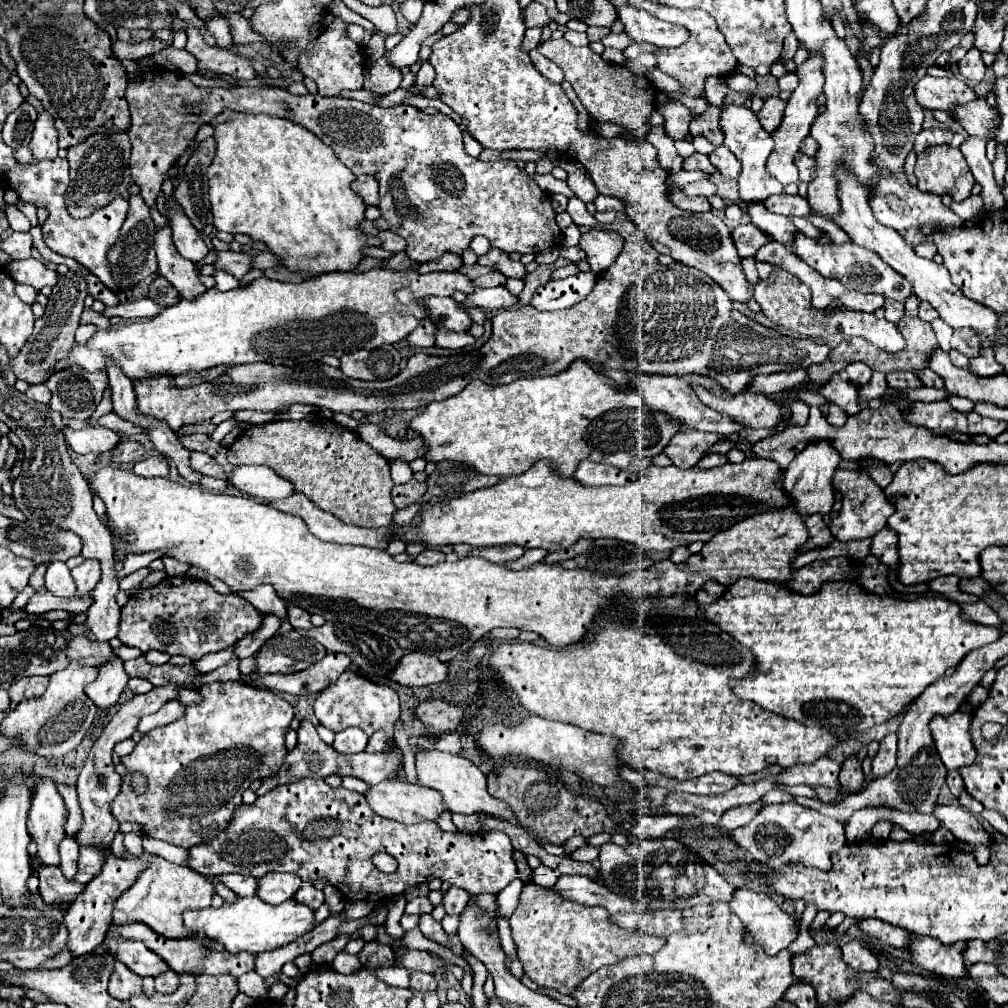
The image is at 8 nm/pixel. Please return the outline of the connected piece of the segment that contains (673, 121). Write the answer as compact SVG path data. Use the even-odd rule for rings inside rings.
M674 101L674 103L668 103L666 107L660 107L660 113L666 119L664 129L670 139L676 141L676 139L686 139L690 135L688 123L692 119L692 113L680 101Z

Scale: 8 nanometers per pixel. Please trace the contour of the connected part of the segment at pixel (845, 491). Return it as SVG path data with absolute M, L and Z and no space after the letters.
M836 470L832 479L832 486L842 491L842 509L836 519L830 521L830 531L838 541L854 541L854 539L870 539L880 529L886 527L888 517L894 513L894 507L884 497L884 491L876 482L860 470Z

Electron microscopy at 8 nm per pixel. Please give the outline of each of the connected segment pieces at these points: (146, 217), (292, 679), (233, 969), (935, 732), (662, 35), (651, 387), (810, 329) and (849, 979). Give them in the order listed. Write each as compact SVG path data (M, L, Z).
M130 195L130 211L120 229L120 239L114 245L114 249L110 249L110 253L108 253L108 261L112 265L114 279L118 279L118 283L122 287L126 287L126 289L134 287L148 275L156 273L158 265L156 265L156 255L154 255L154 229L156 229L156 225L148 213L148 205L144 203L144 199L140 195Z
M328 653L322 661L314 663L306 671L298 671L298 673L290 673L290 675L278 675L278 673L252 675L252 679L244 681L244 683L254 685L254 687L262 687L262 689L280 691L280 693L290 693L290 695L308 695L308 693L324 691L348 667L350 667L348 655Z
M128 923L128 925L110 925L110 931L116 937L122 939L140 939L150 951L154 951L158 957L162 957L170 969L174 969L176 973L188 973L188 975L242 975L246 971L254 969L254 955L250 953L236 953L230 955L228 951L216 951L216 949L208 949L204 947L204 943L198 937L184 937L184 939L166 939L162 935L158 935L156 931L152 931L150 927L142 925L142 923Z
M956 711L954 715L948 717L936 715L936 719L930 721L932 739L946 769L960 769L964 765L974 763L976 749L968 733L970 719L972 719L970 713Z
M632 3L616 7L616 13L618 19L624 23L628 37L636 43L648 41L656 47L678 47L680 43L686 41L688 31L684 27L660 21L648 11L634 7Z
M636 375L634 379L634 387L638 387L644 395L644 401L648 405L650 411L658 411L658 413L666 413L668 417L680 421L680 429L698 429L698 431L712 431L718 433L720 437L726 437L730 433L740 431L742 427L738 427L738 423L734 423L728 415L716 413L710 407L706 407L694 393L694 389L678 379L678 377L670 377L670 375Z
M776 267L774 275L770 279L760 281L756 285L754 299L762 307L762 313L766 317L770 317L776 325L780 325L784 329L790 329L790 331L794 331L794 333L798 333L800 337L806 337L806 339L822 339L832 349L844 337L864 337L874 347L882 349L886 353L898 353L898 351L906 349L906 339L902 339L902 333L892 323L888 323L886 319L876 319L874 313L858 313L858 311L850 311L850 309L840 309L832 317L824 317L822 311L816 311L810 305L808 287L798 277L790 275L788 271L780 269L780 267Z
M814 945L812 949L804 951L804 953L796 953L792 955L792 969L794 975L812 985L816 991L816 999L818 1003L844 1003L854 991L866 991L870 993L874 999L878 1001L888 1001L888 1003L898 1003L898 993L894 991L894 987L890 985L890 981L880 979L878 973L866 973L866 971L854 971L852 967L848 967L842 961L842 953L838 947L834 945Z

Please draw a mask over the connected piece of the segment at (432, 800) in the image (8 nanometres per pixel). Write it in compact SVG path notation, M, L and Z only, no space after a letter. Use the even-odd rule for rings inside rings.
M400 777L372 785L364 797L378 815L400 823L418 823L424 819L436 821L436 817L446 809L438 791L402 781Z

